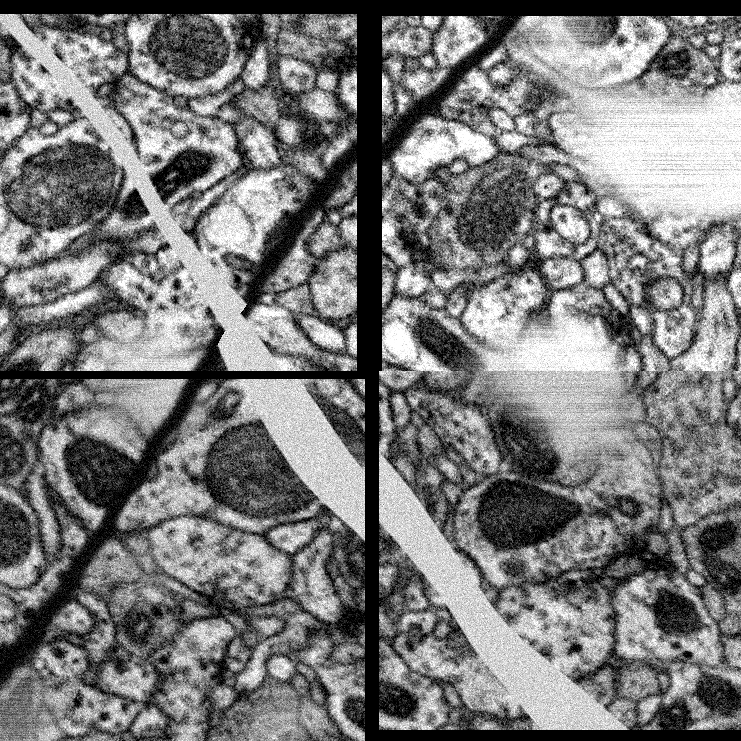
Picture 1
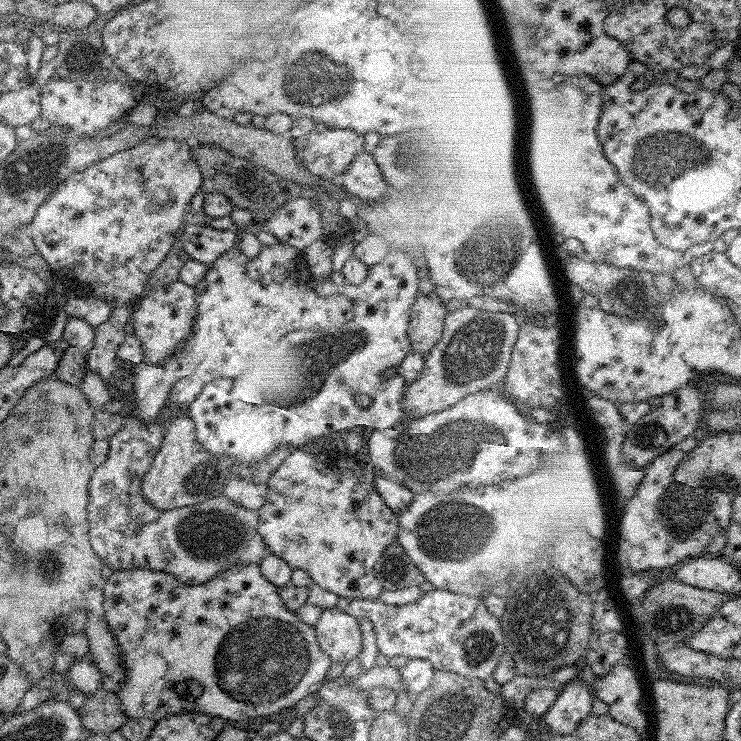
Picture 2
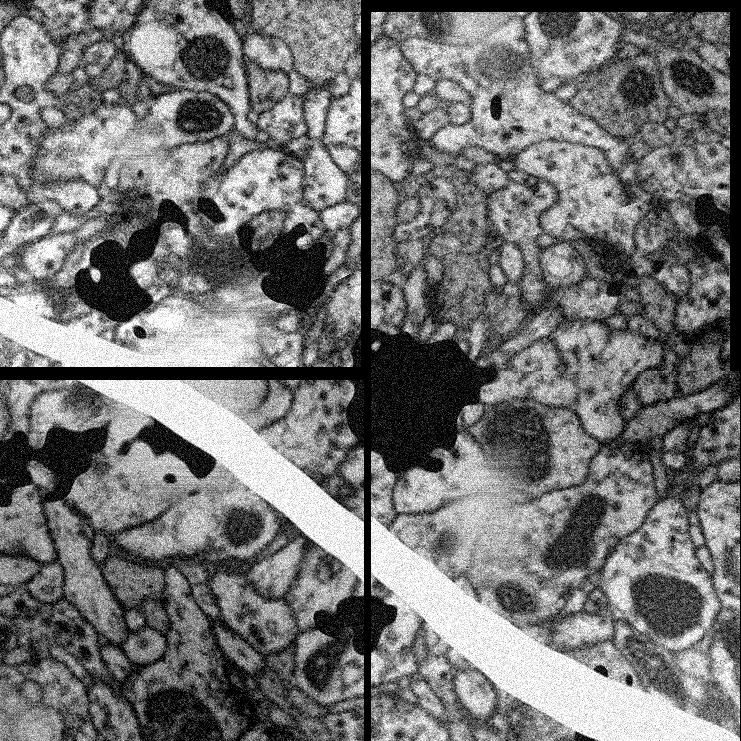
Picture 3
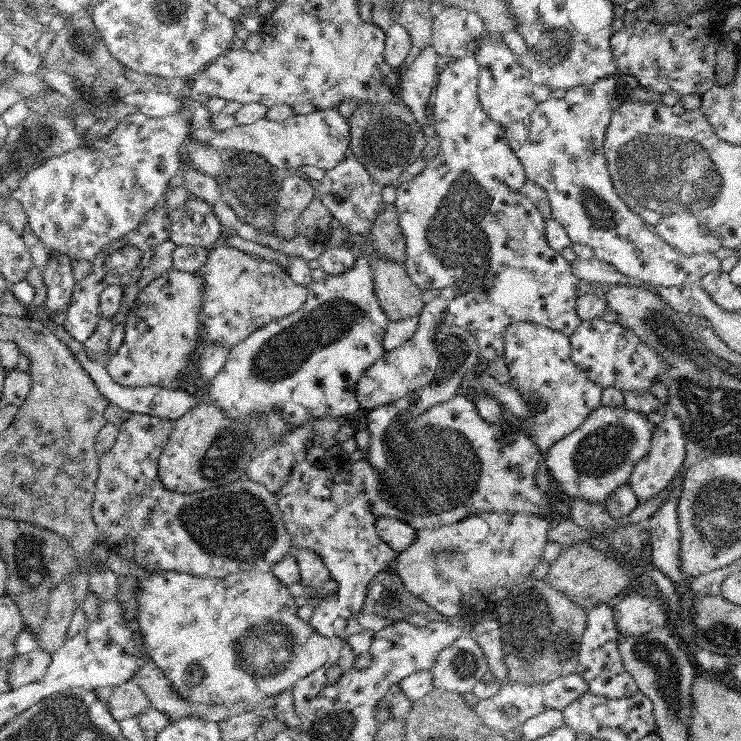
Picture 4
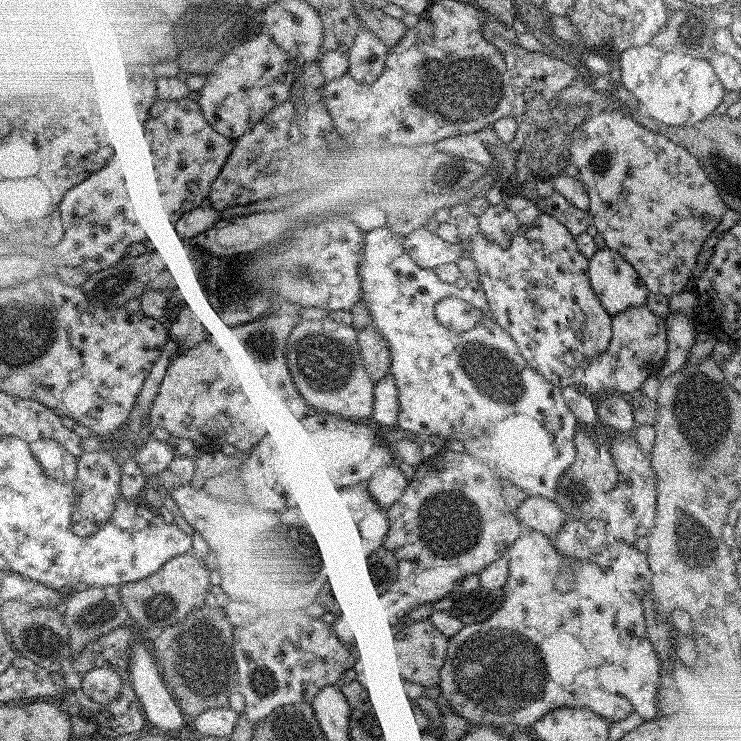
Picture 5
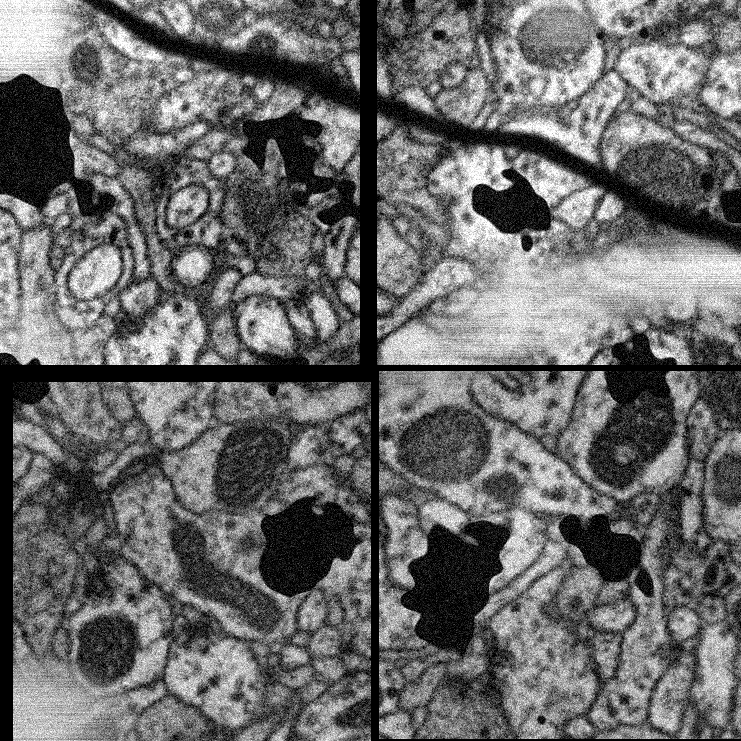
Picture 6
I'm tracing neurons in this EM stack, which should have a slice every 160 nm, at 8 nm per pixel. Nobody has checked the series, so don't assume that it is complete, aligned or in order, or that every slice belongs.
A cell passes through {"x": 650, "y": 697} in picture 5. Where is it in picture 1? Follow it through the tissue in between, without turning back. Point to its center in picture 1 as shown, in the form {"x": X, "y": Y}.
{"x": 545, "y": 635}

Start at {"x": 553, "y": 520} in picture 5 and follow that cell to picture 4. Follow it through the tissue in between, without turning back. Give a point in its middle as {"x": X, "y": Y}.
{"x": 270, "y": 468}

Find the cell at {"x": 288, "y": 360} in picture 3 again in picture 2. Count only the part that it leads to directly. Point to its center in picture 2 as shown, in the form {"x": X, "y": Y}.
{"x": 498, "y": 234}

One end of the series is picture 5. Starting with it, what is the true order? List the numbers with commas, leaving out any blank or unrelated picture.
5, 2, 4, 1, 6, 3

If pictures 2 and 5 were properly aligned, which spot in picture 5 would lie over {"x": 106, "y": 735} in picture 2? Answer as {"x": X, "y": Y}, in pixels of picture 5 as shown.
{"x": 648, "y": 713}

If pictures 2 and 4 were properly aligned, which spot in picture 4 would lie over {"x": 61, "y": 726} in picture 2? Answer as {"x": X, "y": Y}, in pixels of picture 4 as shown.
{"x": 74, "y": 713}

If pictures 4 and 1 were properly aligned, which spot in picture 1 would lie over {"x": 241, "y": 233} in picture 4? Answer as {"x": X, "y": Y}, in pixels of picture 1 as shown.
{"x": 518, "y": 241}

